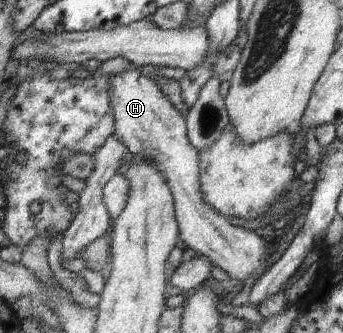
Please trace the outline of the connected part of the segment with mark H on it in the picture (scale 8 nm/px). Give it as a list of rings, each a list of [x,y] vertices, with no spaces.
[[[133,65],[121,75],[109,80],[110,108],[114,121],[114,138],[117,138],[132,155],[149,156],[166,179],[171,190],[180,238],[185,246],[219,266],[231,279],[245,281],[265,273],[269,257],[267,243],[255,231],[231,225],[227,218],[204,202],[199,183],[199,152],[189,143],[185,118],[162,94],[156,80],[139,72]]]

